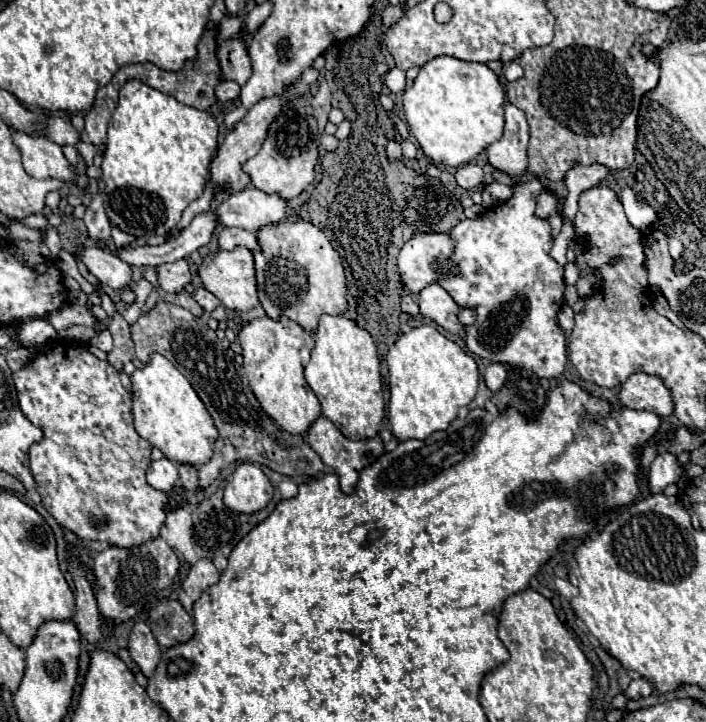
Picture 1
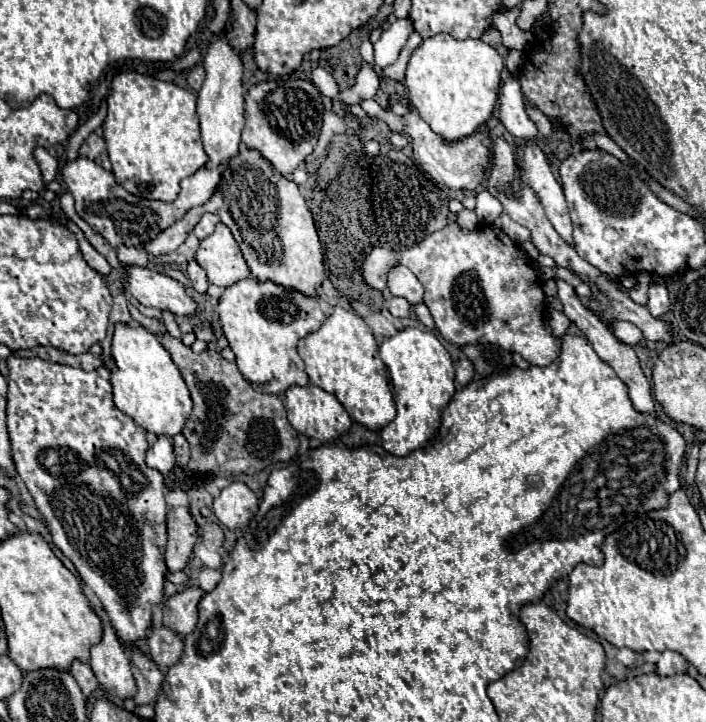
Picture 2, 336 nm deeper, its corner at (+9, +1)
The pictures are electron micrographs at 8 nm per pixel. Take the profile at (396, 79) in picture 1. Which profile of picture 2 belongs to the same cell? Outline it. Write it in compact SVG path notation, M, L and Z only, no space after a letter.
M398 18L388 30L382 32L380 40L374 44L374 62L380 68L386 68L398 60L400 50L404 48L410 36L410 18Z

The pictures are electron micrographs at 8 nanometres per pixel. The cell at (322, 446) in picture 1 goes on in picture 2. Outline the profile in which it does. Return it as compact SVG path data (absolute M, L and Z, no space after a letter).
M290 386L286 390L286 410L290 424L308 438L318 438L320 442L332 442L338 440L340 434L348 432L352 426L352 418L346 412L346 408L338 402L338 398L318 386Z

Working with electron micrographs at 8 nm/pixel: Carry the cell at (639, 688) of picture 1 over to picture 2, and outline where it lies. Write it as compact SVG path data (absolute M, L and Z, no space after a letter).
M672 650L662 652L660 660L656 662L656 672L658 672L660 676L684 674L684 672L688 672L688 668L690 668L690 662L688 662L688 660L686 660L682 654L672 652Z

